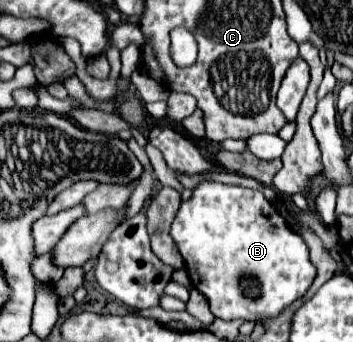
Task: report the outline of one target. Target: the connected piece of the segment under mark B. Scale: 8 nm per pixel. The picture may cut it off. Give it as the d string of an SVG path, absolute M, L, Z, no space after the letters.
M203 180L193 190L193 196L181 202L171 224L171 238L183 256L193 286L207 298L213 316L221 320L241 318L257 322L263 318L275 318L285 306L301 298L317 276L305 240L291 230L283 214L259 190Z

